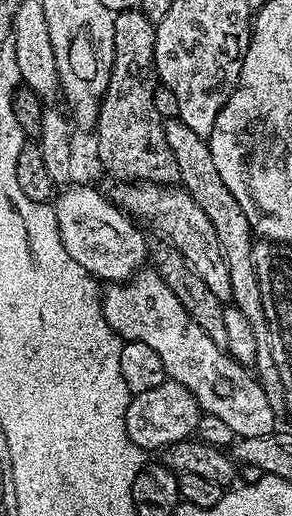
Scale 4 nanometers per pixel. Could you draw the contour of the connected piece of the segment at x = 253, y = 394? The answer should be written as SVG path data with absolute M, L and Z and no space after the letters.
M143 270L137 277L125 283L111 283L105 289L100 295L102 312L118 338L156 349L167 376L184 385L205 414L220 417L238 439L274 434L276 417L257 378L188 315L155 270Z

